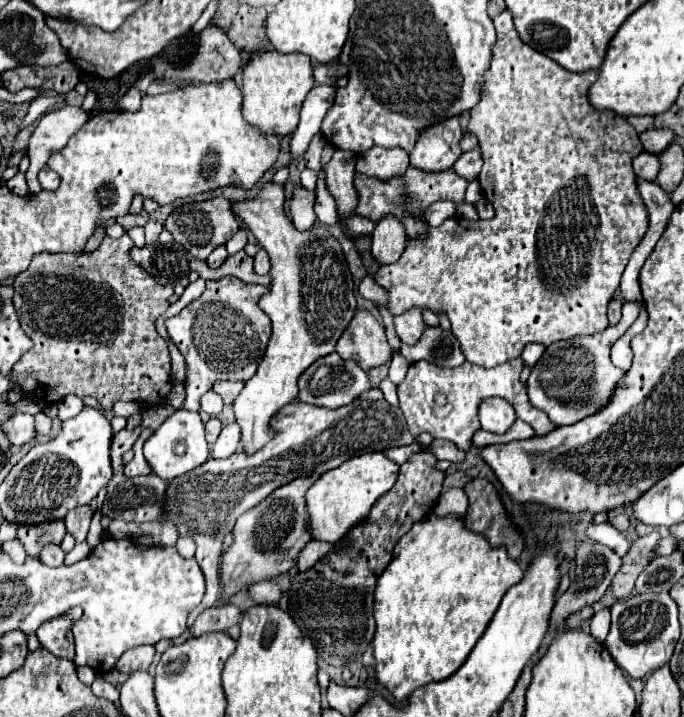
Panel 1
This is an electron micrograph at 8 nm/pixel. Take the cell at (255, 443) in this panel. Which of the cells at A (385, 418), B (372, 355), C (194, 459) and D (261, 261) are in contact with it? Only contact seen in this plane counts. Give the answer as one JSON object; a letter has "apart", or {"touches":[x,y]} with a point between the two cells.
{"A":{"touches":[270,428]},"B":{"touches":[344,331]},"C":"apart","D":{"touches":[268,256]}}

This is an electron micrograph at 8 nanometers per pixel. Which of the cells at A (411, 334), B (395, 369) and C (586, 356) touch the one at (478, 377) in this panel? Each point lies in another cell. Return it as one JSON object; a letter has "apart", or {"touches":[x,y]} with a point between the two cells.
{"A":"apart","B":{"touches":[405,375]},"C":{"touches":[538,408]}}

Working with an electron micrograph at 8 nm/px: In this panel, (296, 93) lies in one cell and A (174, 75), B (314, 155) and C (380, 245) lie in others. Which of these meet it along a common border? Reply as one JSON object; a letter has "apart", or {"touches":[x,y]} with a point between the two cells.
{"A":{"touches":[241,69]},"B":"apart","C":"apart"}

